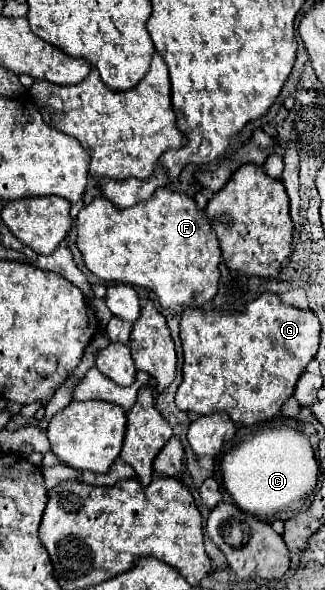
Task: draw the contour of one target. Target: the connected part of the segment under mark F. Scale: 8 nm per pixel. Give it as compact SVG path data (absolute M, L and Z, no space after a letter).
M162 187L156 189L150 199L140 201L134 207L126 207L126 209L116 207L104 197L96 197L78 213L76 229L78 229L76 247L80 249L86 267L106 283L114 281L114 283L126 283L126 285L150 289L158 295L160 305L164 309L176 305L202 307L204 303L212 301L214 295L218 293L220 245L216 233L206 213L200 211L194 199L184 193L176 193Z

